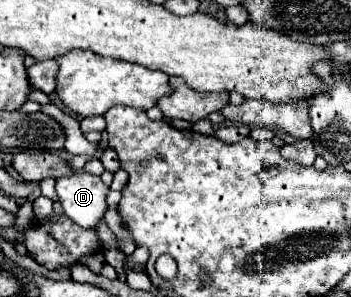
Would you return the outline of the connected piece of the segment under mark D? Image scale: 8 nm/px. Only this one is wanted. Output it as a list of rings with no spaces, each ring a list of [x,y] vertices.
[[[77,171],[71,177],[57,179],[57,195],[65,215],[83,229],[97,229],[107,211],[105,197],[109,187],[101,177]]]

